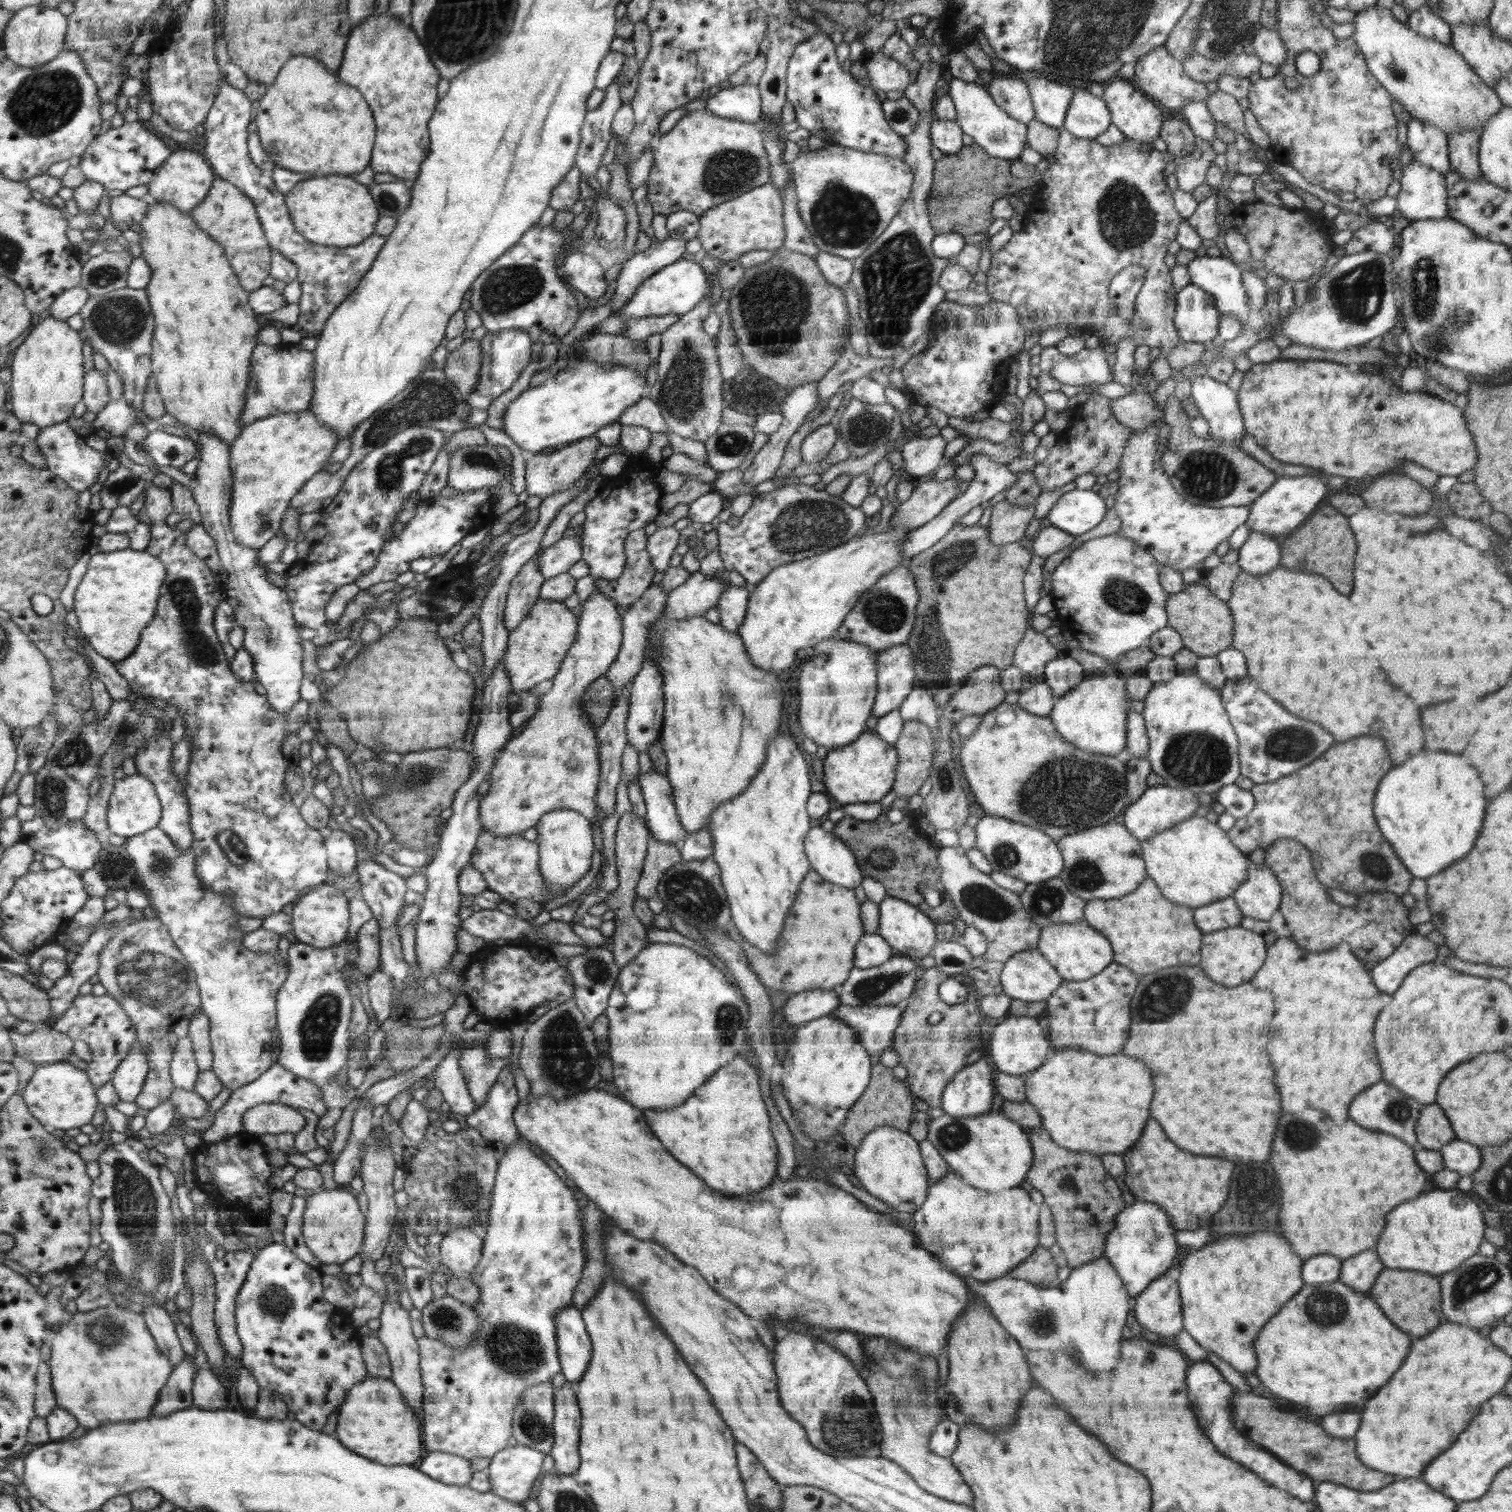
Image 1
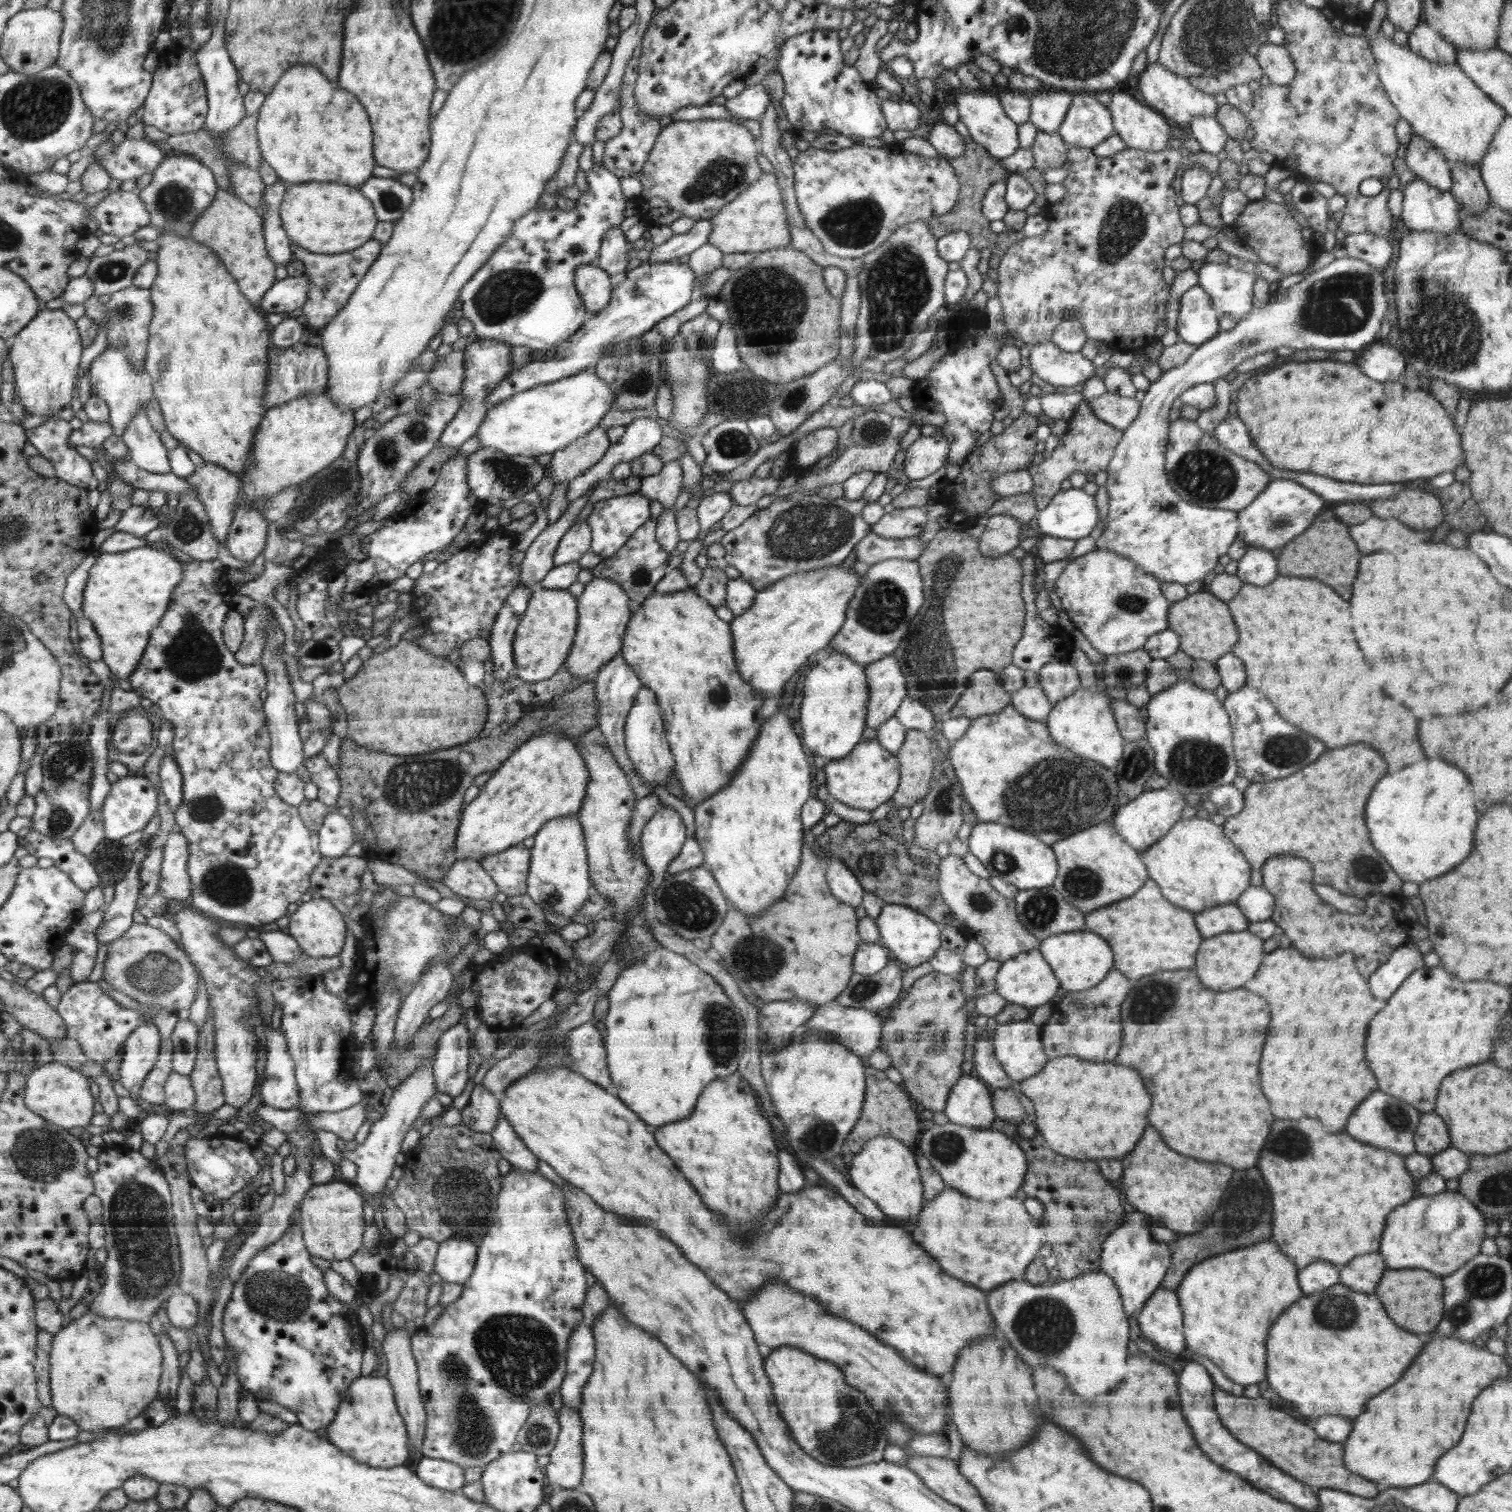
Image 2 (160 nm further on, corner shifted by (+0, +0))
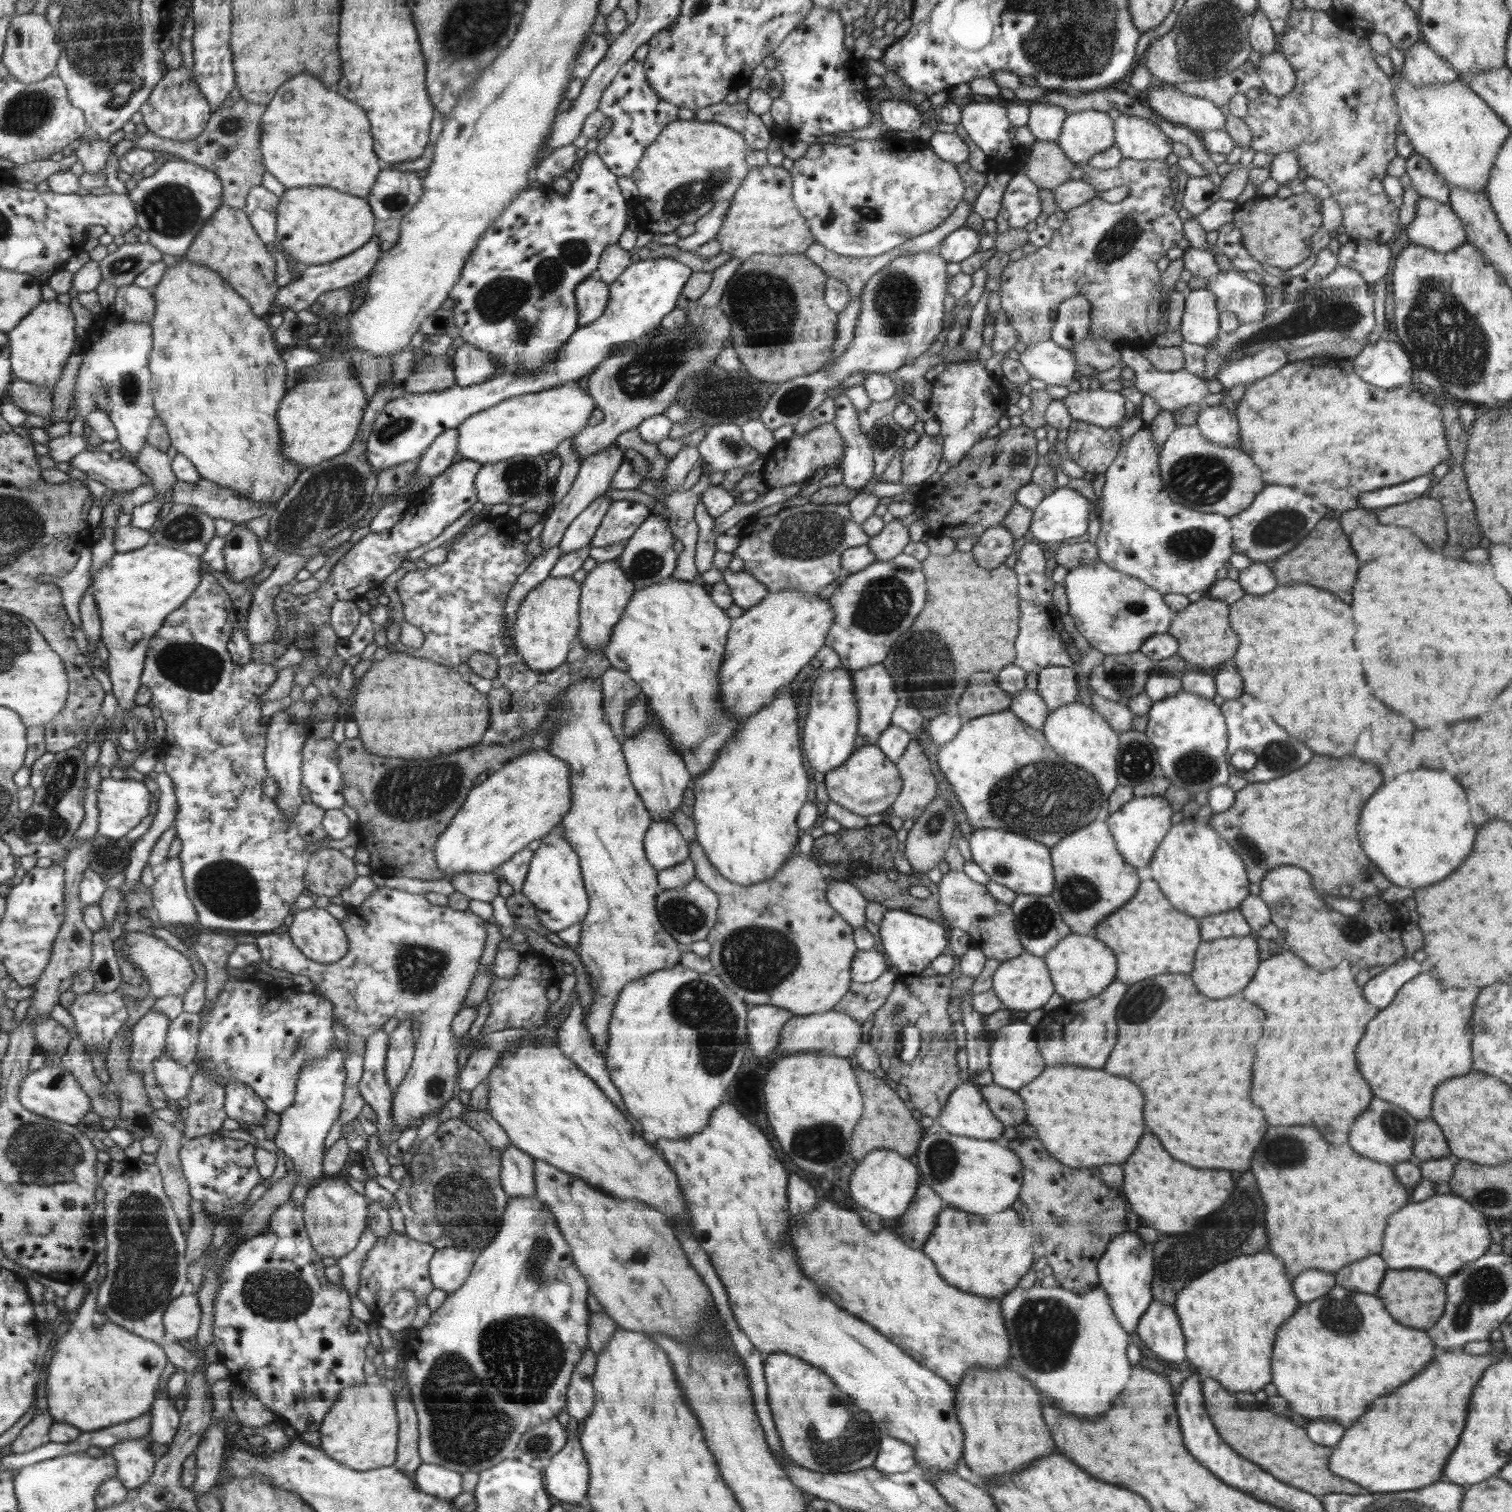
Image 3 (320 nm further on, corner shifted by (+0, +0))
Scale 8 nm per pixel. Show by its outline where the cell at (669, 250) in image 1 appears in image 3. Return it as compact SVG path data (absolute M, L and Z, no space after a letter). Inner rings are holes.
M724 200L714 205L709 213L693 224L695 231L690 236L686 239L678 239L678 242L674 244L676 248L682 252L694 252L709 240L714 239L726 218L730 204L731 200Z

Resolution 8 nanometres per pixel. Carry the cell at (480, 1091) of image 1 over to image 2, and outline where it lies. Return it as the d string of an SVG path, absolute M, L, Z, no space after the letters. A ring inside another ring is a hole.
M484 1085L474 1086L468 1105L460 1112L462 1123L470 1130L493 1132L497 1126L500 1097L494 1096Z

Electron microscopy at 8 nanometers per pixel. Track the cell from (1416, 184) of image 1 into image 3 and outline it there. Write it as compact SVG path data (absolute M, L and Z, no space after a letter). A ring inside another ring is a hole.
M1419 196L1416 208L1416 216L1406 230L1409 242L1430 248L1438 253L1450 253L1465 243L1464 225L1449 203L1444 204L1425 196Z

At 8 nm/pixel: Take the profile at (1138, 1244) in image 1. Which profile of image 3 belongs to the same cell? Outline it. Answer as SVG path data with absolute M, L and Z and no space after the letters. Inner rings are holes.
M1127 1230L1109 1242L1097 1264L1099 1286L1108 1295L1113 1313L1120 1326L1131 1336L1142 1315L1153 1301L1150 1283L1155 1274L1153 1243L1141 1239L1137 1232Z

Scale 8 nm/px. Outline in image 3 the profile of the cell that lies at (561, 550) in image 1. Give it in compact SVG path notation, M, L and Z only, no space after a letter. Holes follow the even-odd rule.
M604 493L573 520L559 542L564 556L590 544L605 514L613 506L613 501L607 493Z

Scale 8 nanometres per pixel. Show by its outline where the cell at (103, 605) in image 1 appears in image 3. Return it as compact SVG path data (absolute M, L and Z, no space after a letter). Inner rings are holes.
M152 541L146 543L144 546L140 548L131 550L130 552L119 552L116 553L112 560L106 565L102 567L100 572L95 574L95 579L93 582L93 587L91 588L91 594L94 596L94 602L96 602L96 608L98 608L98 615L100 616L101 621L101 639L104 642L107 650L109 650L110 657L108 661L108 675L110 676L110 681L112 681L113 695L114 698L118 701L118 716L117 718L121 718L123 715L131 715L131 708L135 706L135 698L137 698L138 690L141 688L141 677L144 669L144 662L148 657L149 652L149 642L152 641L152 638L156 636L156 632L162 627L166 616L169 616L171 613L174 613L174 610L180 609L182 604L188 600L190 595L194 593L198 585L200 584L201 574L203 573L203 569L200 567L202 564L201 558L198 555L191 555L188 551L176 550L176 548L171 546L162 546L158 543L154 543ZM130 629L138 629L142 631L144 638L142 640L138 640L138 642L128 642L124 637L124 634L127 630Z

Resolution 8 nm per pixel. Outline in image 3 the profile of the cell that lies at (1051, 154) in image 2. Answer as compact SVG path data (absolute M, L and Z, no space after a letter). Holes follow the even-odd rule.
M1036 141L1024 172L1036 187L1054 192L1070 180L1070 173L1075 166L1056 142Z

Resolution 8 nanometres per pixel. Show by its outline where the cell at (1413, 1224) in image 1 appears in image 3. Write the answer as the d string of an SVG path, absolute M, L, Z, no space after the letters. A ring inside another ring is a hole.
M1454 1193L1434 1195L1422 1202L1408 1203L1396 1214L1388 1218L1386 1234L1384 1234L1384 1248L1380 1252L1382 1260L1388 1268L1426 1268L1438 1276L1452 1276L1462 1266L1478 1260L1491 1244L1491 1231L1488 1230L1486 1217L1476 1211L1465 1198Z

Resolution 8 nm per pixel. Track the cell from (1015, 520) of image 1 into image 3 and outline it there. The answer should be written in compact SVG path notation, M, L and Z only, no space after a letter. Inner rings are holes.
M1002 524L990 526L976 540L971 551L978 566L986 570L994 570L1012 554L1014 538Z

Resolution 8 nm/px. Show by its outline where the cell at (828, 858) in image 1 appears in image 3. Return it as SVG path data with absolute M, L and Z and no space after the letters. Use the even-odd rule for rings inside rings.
M832 880L826 898L829 905L834 907L834 910L837 910L837 913L854 929L865 926L867 921L865 910L868 902L851 882Z

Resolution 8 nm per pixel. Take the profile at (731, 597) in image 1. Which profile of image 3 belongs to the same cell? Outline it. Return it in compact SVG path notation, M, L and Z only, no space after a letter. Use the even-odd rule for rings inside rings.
M720 569L724 582L730 587L734 605L744 610L753 608L766 597L769 590L753 574L744 570Z

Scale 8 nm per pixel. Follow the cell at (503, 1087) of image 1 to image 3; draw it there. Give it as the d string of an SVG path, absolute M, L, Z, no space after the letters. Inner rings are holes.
M512 1144L501 1153L501 1182L509 1198L535 1196L534 1161Z

